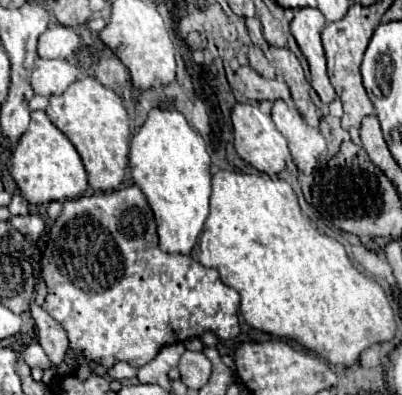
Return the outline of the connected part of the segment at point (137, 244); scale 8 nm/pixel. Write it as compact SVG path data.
M136 185L68 199L48 233L40 267L40 275L48 287L42 307L64 325L70 349L82 351L88 359L106 369L116 361L126 361L140 369L150 363L162 347L182 343L190 337L200 337L204 331L216 333L222 341L236 339L240 333L238 291L224 285L216 269L202 267L194 257L160 251L152 209Z

